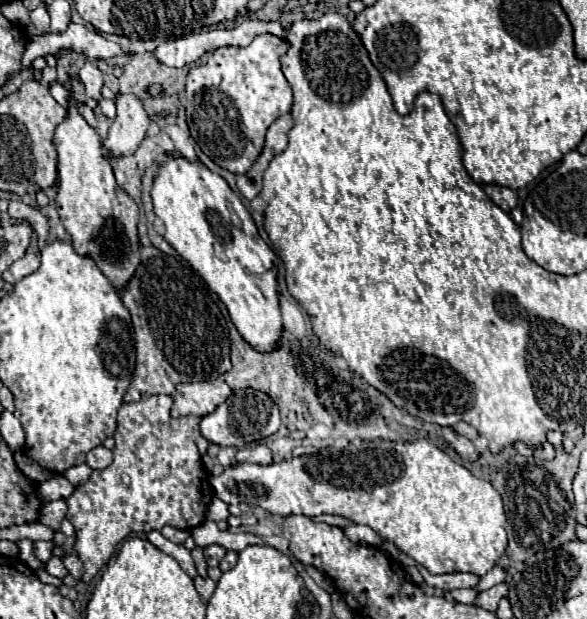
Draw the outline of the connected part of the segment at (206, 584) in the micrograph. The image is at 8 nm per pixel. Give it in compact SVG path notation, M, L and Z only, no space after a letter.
M196 575L196 577L194 577L194 585L196 585L196 591L200 593L202 601L208 603L208 599L212 597L212 593L214 593L214 589L216 589L216 583L214 583L210 577L200 577L200 575Z

